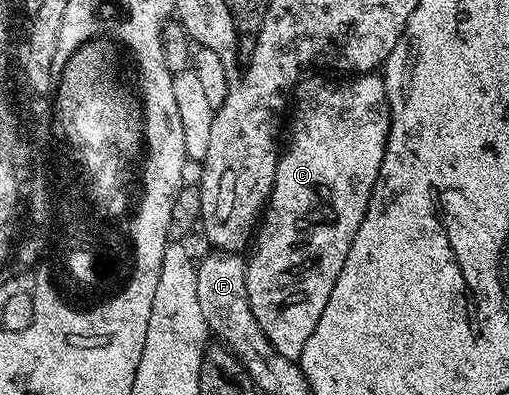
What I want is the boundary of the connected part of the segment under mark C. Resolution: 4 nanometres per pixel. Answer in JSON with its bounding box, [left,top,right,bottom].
[246,73,392,360]

